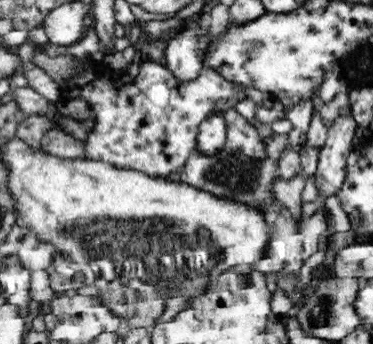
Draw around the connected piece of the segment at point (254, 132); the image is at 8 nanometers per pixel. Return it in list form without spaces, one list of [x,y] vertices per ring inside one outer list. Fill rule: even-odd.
[[[234,108],[224,113],[227,122],[226,140],[222,148],[214,152],[204,152],[201,148],[194,148],[188,156],[188,160],[176,170],[180,174],[180,180],[199,188],[203,192],[219,200],[238,203],[264,217],[269,228],[273,228],[275,218],[282,212],[283,205],[280,204],[274,192],[274,180],[278,178],[278,158],[274,158],[268,152],[267,142],[260,138],[263,134],[258,128],[245,120]]]

